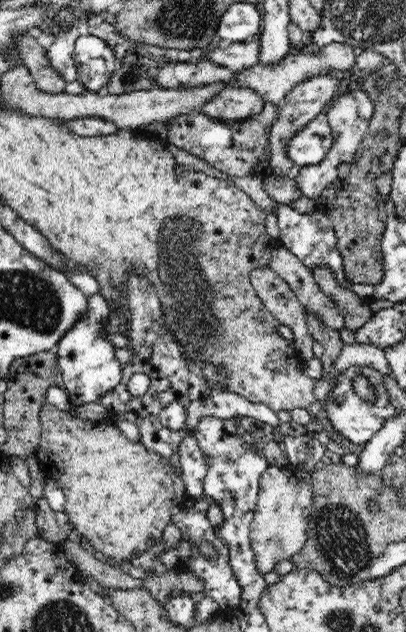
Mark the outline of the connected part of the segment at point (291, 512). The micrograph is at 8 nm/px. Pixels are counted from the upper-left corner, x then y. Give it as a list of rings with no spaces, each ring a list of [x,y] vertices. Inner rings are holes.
[[[268,467],[261,475],[258,489],[258,499],[254,511],[249,539],[257,572],[269,573],[275,565],[283,560],[289,560],[301,551],[306,542],[312,507],[313,490],[311,483],[313,472],[307,472],[300,467]]]

